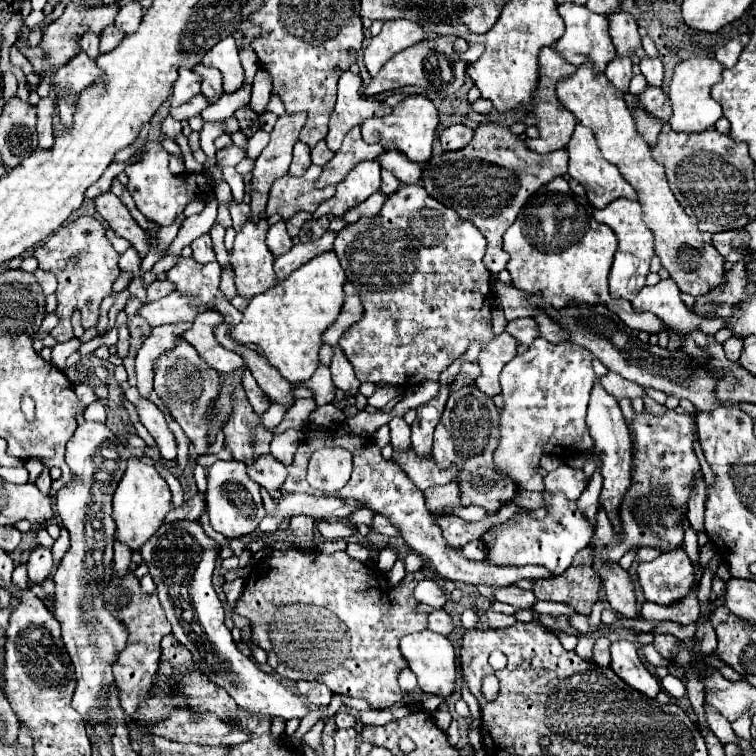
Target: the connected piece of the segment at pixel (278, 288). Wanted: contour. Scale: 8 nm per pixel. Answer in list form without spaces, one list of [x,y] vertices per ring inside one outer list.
[[[324,252],[270,290],[256,294],[244,310],[242,322],[232,328],[232,338],[238,342],[256,344],[268,358],[268,362],[278,368],[278,372],[288,382],[308,380],[320,364],[320,336],[336,320],[342,308],[344,282],[346,276],[336,254]]]

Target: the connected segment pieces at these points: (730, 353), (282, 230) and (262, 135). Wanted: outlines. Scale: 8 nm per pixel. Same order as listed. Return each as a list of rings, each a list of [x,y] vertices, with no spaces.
[[[732,336],[732,338],[728,338],[722,346],[724,346],[724,352],[726,352],[726,358],[728,358],[728,360],[736,362],[736,360],[740,358],[740,352],[742,352],[742,340],[740,340],[740,338]]]
[[[282,220],[276,222],[274,226],[270,226],[266,244],[268,244],[268,248],[270,248],[270,252],[272,252],[274,256],[280,256],[280,254],[284,254],[284,252],[288,252],[288,250],[292,248],[292,238],[288,236],[286,224],[284,224]]]
[[[259,129],[252,137],[247,140],[247,156],[255,160],[268,145],[270,141],[269,133]]]

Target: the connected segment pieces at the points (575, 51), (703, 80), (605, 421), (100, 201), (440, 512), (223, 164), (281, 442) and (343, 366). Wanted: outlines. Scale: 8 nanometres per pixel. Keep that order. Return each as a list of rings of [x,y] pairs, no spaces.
[[[570,2],[558,4],[558,14],[562,16],[562,20],[566,24],[566,32],[554,44],[554,48],[574,66],[580,66],[582,62],[590,60],[592,64],[596,64],[596,72],[604,72],[606,64],[616,56],[616,48],[608,34],[608,18],[604,14],[596,14],[596,12],[588,10],[586,6],[576,6]]]
[[[690,58],[678,64],[668,90],[668,98],[672,104],[672,118],[668,120],[668,124],[672,126],[672,130],[684,134],[700,134],[702,130],[714,126],[718,118],[722,118],[720,104],[710,96],[712,84],[722,80],[722,70],[724,66],[716,58]]]
[[[600,380],[594,382],[592,394],[590,394],[590,404],[588,404],[588,428],[590,436],[596,444],[596,450],[602,452],[602,466],[600,472],[604,476],[604,486],[600,494],[600,504],[604,506],[608,518],[612,520],[616,532],[620,532],[620,520],[618,520],[618,504],[622,496],[626,494],[626,488],[630,486],[630,460],[632,460],[632,438],[630,430],[626,426],[626,420],[618,408],[618,402],[612,394],[604,390]]]
[[[104,192],[94,198],[94,204],[96,204],[96,212],[110,224],[114,234],[120,238],[126,238],[138,250],[140,258],[144,258],[148,252],[146,234],[136,224],[136,220],[128,212],[128,208],[120,202],[120,198],[114,196],[112,192]]]
[[[458,480],[446,484],[446,486],[438,486],[438,488],[428,488],[424,492],[424,498],[426,498],[426,508],[436,516],[444,516],[448,508],[462,508],[462,502],[460,502],[460,484]]]
[[[230,146],[230,148],[222,148],[216,152],[216,162],[220,168],[228,168],[228,166],[236,166],[244,156],[246,152],[242,148]]]
[[[272,430],[272,440],[270,440],[270,452],[274,458],[278,458],[282,464],[290,464],[294,458],[294,452],[298,444],[304,440],[302,430],[286,430],[286,432],[274,432]]]
[[[334,346],[334,356],[332,356],[330,370],[332,370],[332,380],[334,380],[334,384],[340,390],[344,390],[348,396],[356,396],[358,394],[360,382],[358,382],[358,378],[354,374],[354,368],[346,360],[346,354],[342,352],[340,346]]]

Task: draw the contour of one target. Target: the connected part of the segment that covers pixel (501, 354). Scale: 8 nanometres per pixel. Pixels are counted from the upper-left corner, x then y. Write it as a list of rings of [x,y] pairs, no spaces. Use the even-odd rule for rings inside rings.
[[[500,334],[496,338],[492,338],[486,348],[480,350],[478,356],[478,366],[482,370],[482,374],[476,378],[476,386],[488,394],[500,394],[500,384],[498,384],[498,376],[502,372],[502,368],[516,356],[516,346],[518,342],[510,336],[510,334]]]

